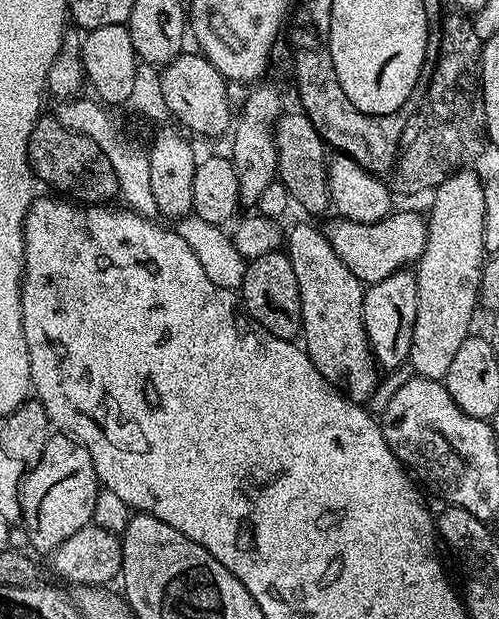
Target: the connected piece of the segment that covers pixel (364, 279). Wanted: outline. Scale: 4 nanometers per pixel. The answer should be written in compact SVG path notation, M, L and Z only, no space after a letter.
M392 211L383 221L376 223L356 223L339 216L335 216L333 220L324 225L328 243L332 243L332 251L340 255L340 263L344 263L344 267L348 267L348 271L352 271L352 275L356 275L356 279L366 287L413 266L426 249L428 221L423 214L421 217L418 213Z

